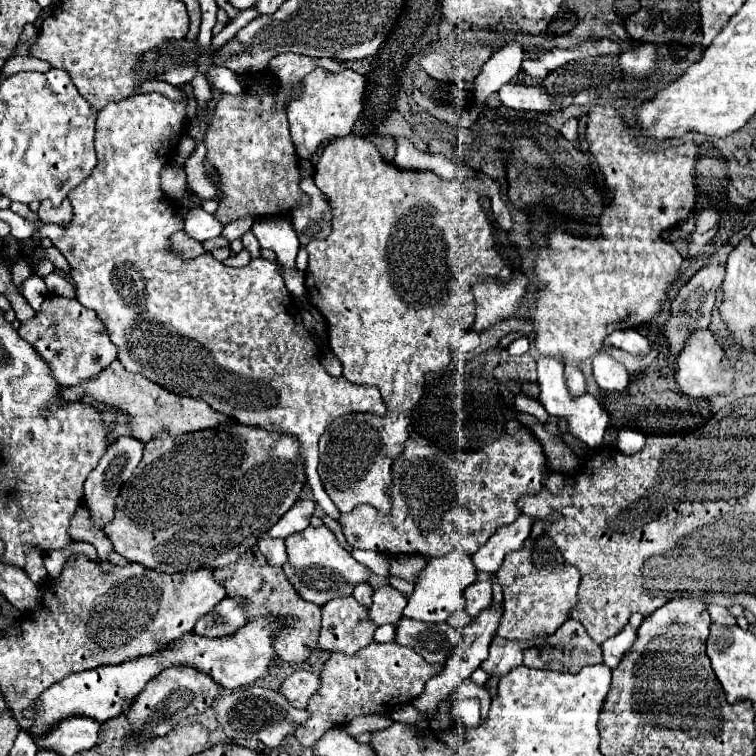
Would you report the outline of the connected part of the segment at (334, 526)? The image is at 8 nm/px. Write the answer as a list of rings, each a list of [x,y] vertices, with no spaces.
[[[325,515],[325,516],[322,518],[322,521],[323,521],[324,525],[326,525],[329,529],[331,529],[331,530],[334,532],[334,534],[335,534],[335,536],[336,536],[336,538],[337,538],[339,544],[340,544],[345,550],[347,550],[349,553],[351,553],[351,551],[353,550],[353,548],[352,548],[352,546],[350,546],[350,545],[348,544],[348,542],[346,541],[346,539],[345,539],[345,537],[344,537],[344,534],[342,533],[342,528],[341,528],[341,526],[340,526],[340,524],[339,524],[336,520],[332,519],[332,518],[331,518],[330,516],[328,516],[328,515]]]

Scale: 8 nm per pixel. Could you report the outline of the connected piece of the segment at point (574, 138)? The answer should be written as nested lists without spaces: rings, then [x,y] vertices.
[[[572,118],[568,120],[561,129],[561,134],[575,146],[579,144],[577,127],[578,120]]]

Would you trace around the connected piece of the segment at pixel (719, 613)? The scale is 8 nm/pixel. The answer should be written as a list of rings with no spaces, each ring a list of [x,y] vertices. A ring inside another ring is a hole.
[[[710,606],[710,616],[714,622],[718,624],[736,624],[736,618],[726,610],[726,608],[720,608],[720,606]]]

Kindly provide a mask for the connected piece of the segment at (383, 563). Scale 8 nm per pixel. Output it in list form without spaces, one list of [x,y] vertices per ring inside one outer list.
[[[354,550],[352,556],[364,564],[372,574],[378,574],[378,576],[388,576],[388,570],[390,570],[390,560],[384,556],[384,554],[368,554],[364,550]]]

